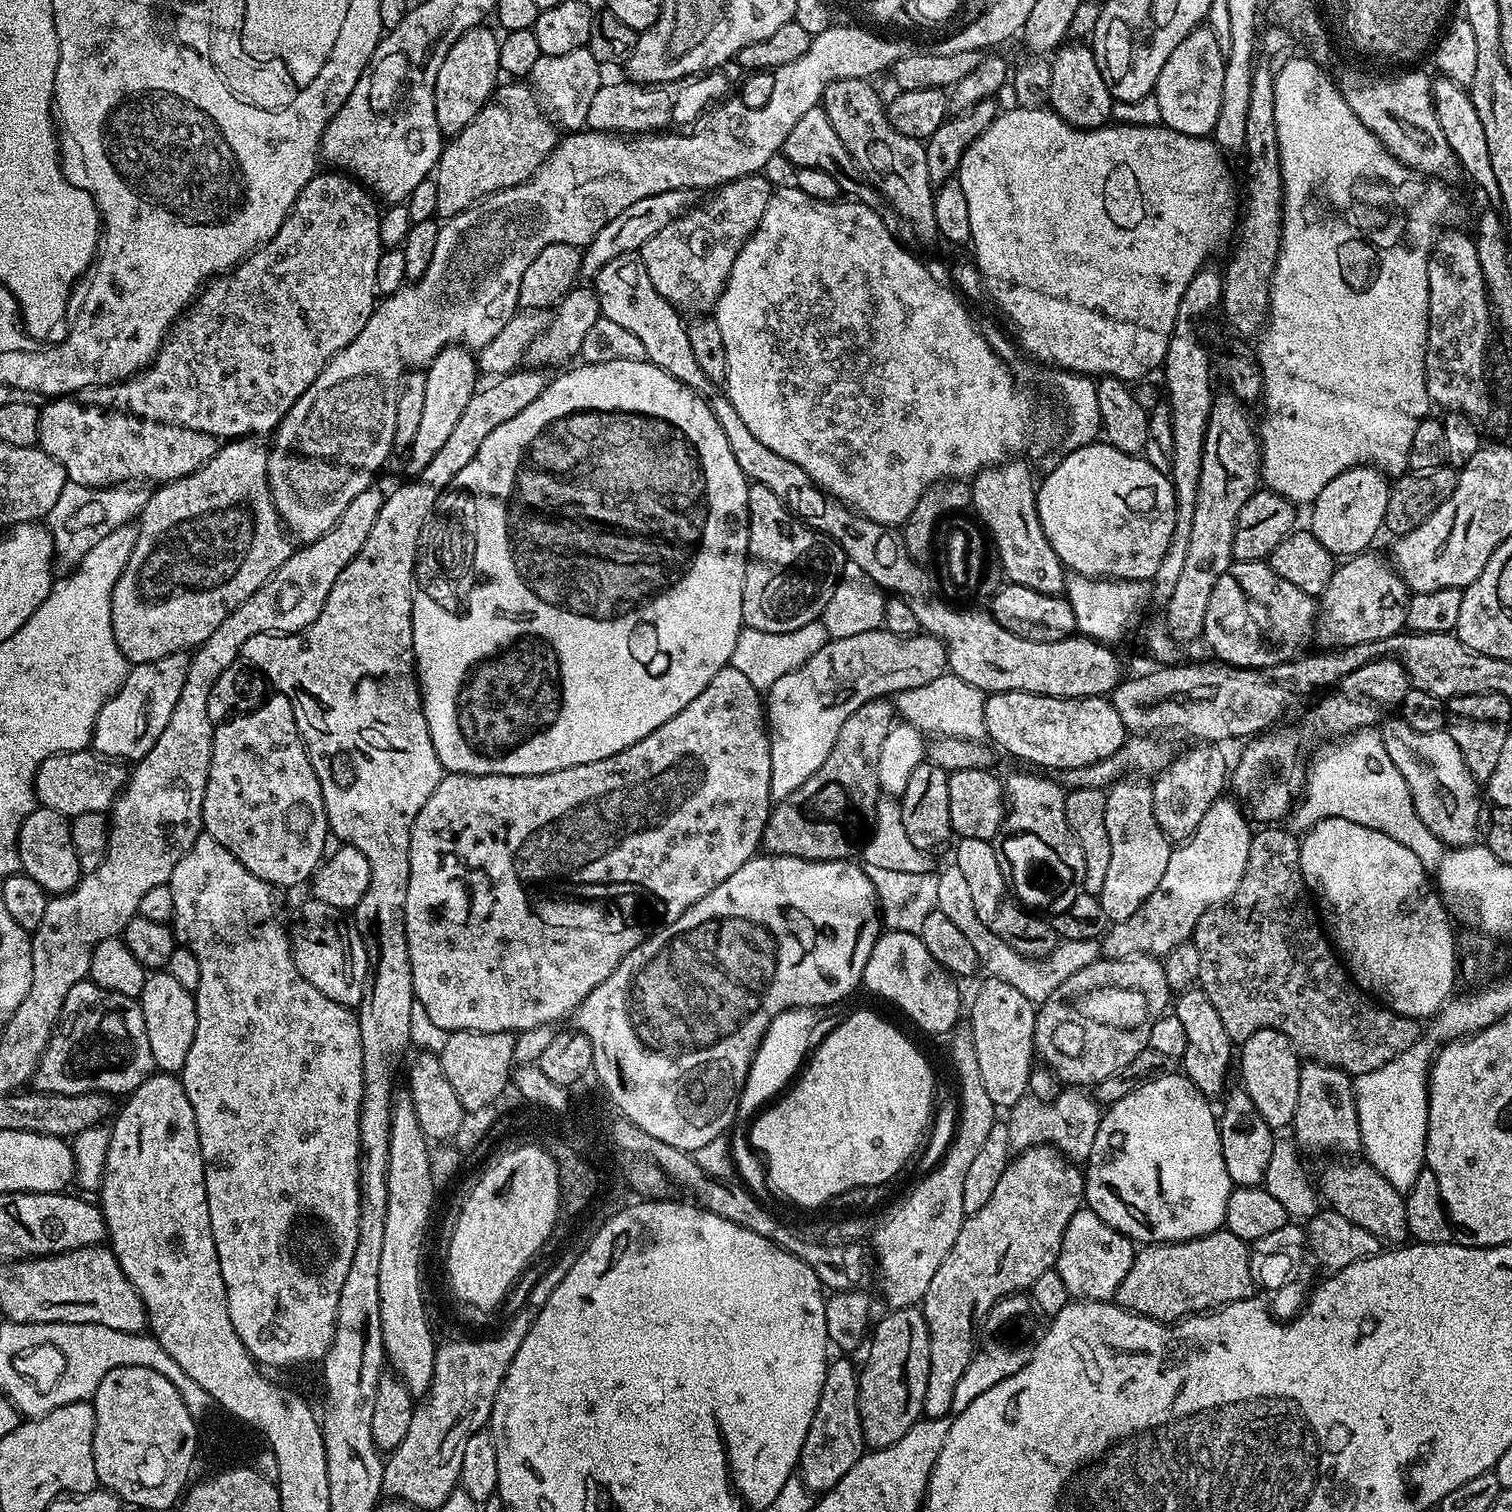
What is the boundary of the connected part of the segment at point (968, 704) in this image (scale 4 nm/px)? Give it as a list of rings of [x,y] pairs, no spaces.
[[[945,674],[934,678],[934,682],[926,682],[926,686],[918,686],[914,690],[902,690],[895,693],[894,712],[903,723],[913,724],[919,732],[931,734],[933,737],[953,736],[963,740],[983,741],[985,730],[986,693],[981,688],[970,686],[970,682],[962,682],[962,678]]]

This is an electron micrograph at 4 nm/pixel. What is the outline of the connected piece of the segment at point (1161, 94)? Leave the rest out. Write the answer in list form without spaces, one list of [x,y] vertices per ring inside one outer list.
[[[1197,26],[1190,35],[1178,42],[1174,54],[1166,58],[1166,66],[1162,66],[1162,74],[1158,74],[1158,82],[1154,89],[1155,111],[1159,112],[1165,128],[1173,128],[1182,134],[1211,137],[1218,119],[1219,107],[1222,104],[1223,72],[1225,53],[1219,48],[1215,34],[1208,26]]]

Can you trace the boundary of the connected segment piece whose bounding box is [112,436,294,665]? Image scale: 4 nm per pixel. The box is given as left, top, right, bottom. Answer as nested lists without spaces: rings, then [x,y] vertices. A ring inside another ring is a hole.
[[[242,436],[238,440],[224,444],[218,450],[218,454],[214,454],[214,458],[207,460],[201,468],[194,470],[189,476],[161,484],[149,495],[146,506],[141,510],[138,517],[138,538],[134,542],[130,562],[126,562],[126,570],[122,570],[118,582],[114,582],[114,594],[112,595],[114,642],[118,642],[118,650],[122,650],[122,654],[128,660],[129,665],[154,662],[158,658],[166,658],[175,652],[188,652],[199,648],[201,644],[206,642],[206,638],[210,638],[210,634],[214,634],[214,630],[218,630],[218,626],[222,626],[222,622],[226,622],[226,618],[234,610],[238,610],[238,606],[242,602],[246,602],[246,598],[253,596],[276,573],[278,566],[282,566],[282,562],[293,559],[293,537],[274,506],[272,491],[267,482],[268,450],[269,445],[263,439],[255,436]],[[184,516],[188,516],[188,536],[200,536],[200,596],[176,596],[176,600],[172,600],[172,524],[176,524],[176,520],[184,520]]]

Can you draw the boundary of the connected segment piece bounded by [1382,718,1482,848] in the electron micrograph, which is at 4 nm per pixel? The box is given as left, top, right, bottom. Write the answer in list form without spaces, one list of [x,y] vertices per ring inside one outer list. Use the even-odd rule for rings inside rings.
[[[1402,719],[1386,720],[1382,727],[1386,754],[1390,754],[1390,762],[1398,766],[1402,778],[1406,778],[1414,810],[1418,818],[1422,818],[1426,830],[1430,830],[1430,834],[1437,836],[1450,848],[1465,848],[1473,843],[1477,839],[1476,831],[1482,828],[1482,788],[1470,774],[1462,752],[1458,750],[1458,742],[1450,738],[1447,730],[1418,734]]]

